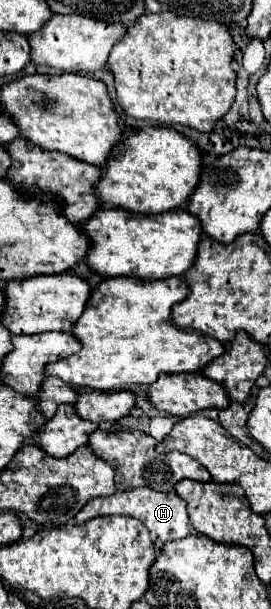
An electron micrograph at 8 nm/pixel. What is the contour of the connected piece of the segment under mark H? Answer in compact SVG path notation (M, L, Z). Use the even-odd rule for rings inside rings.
M137 487L137 489L125 489L125 491L117 491L111 497L97 497L91 499L75 517L75 521L81 525L89 519L95 517L103 517L103 515L129 515L133 519L139 519L153 535L157 535L163 543L167 541L175 541L175 539L183 539L191 533L189 529L189 515L187 515L187 505L181 497L177 497L175 493L159 493L155 489L149 487Z

